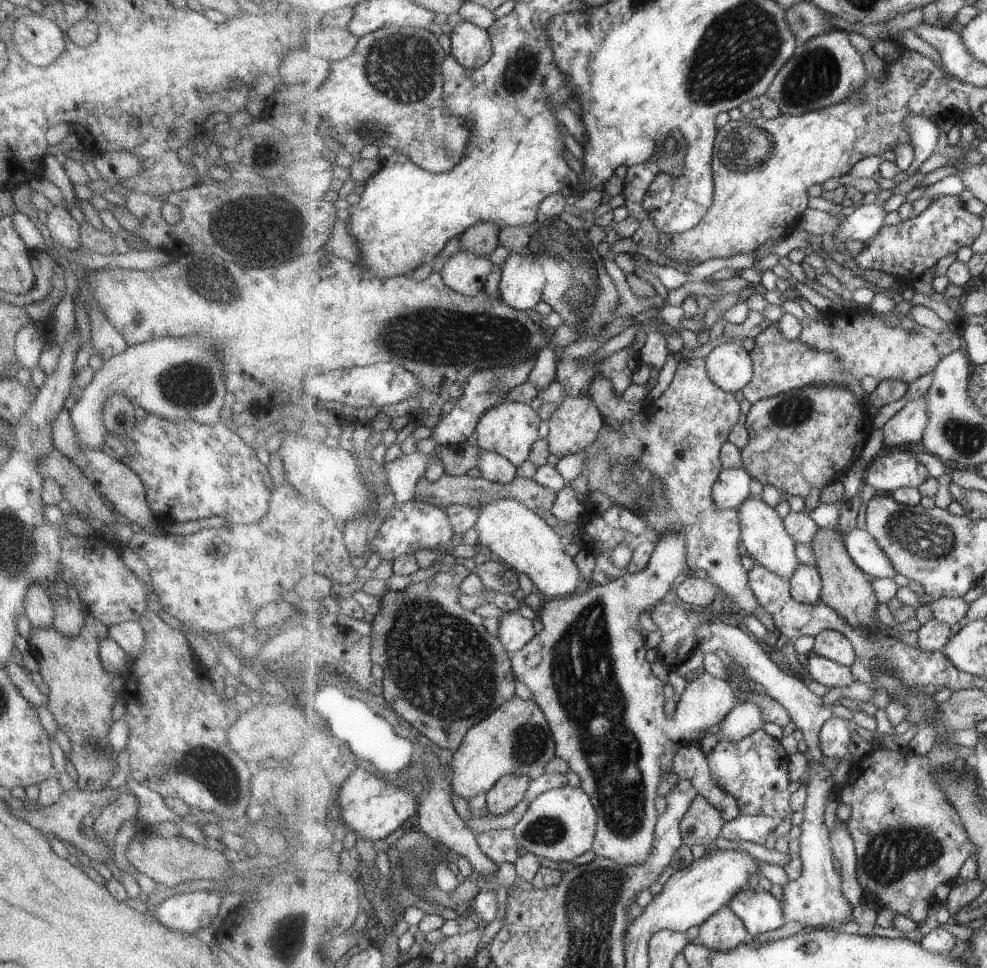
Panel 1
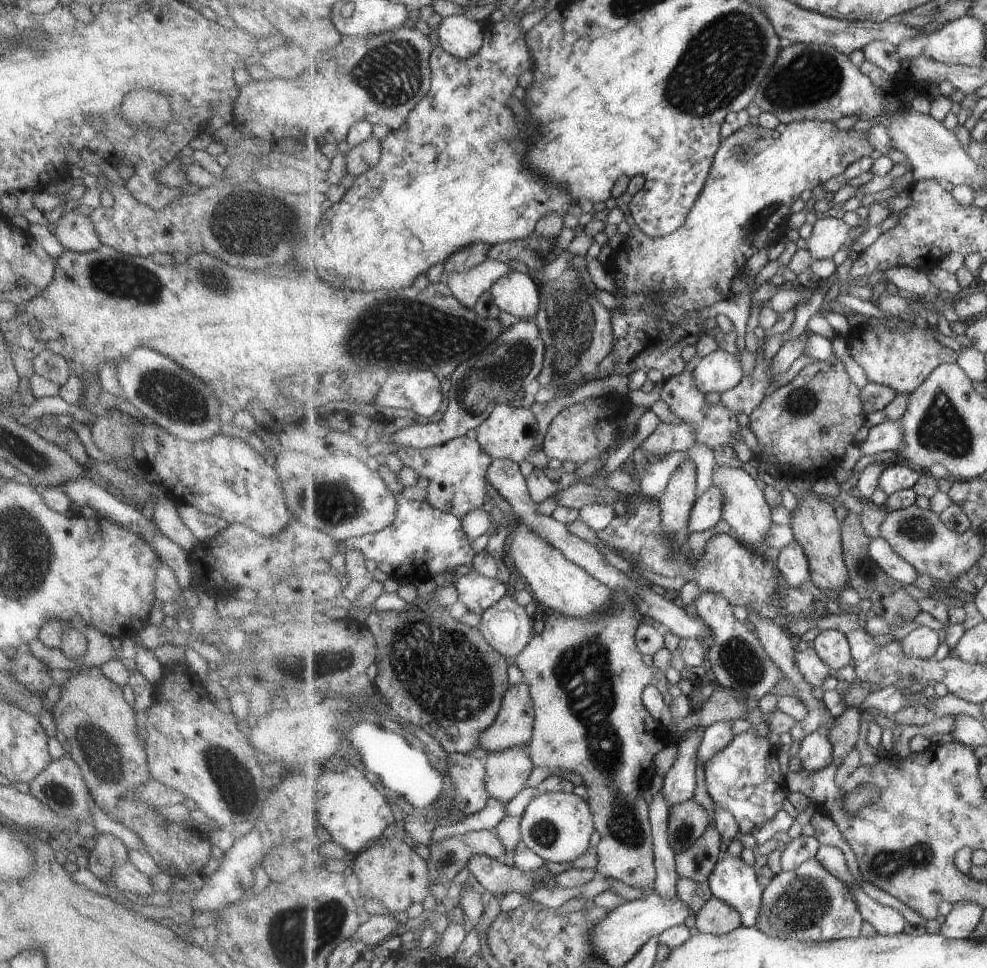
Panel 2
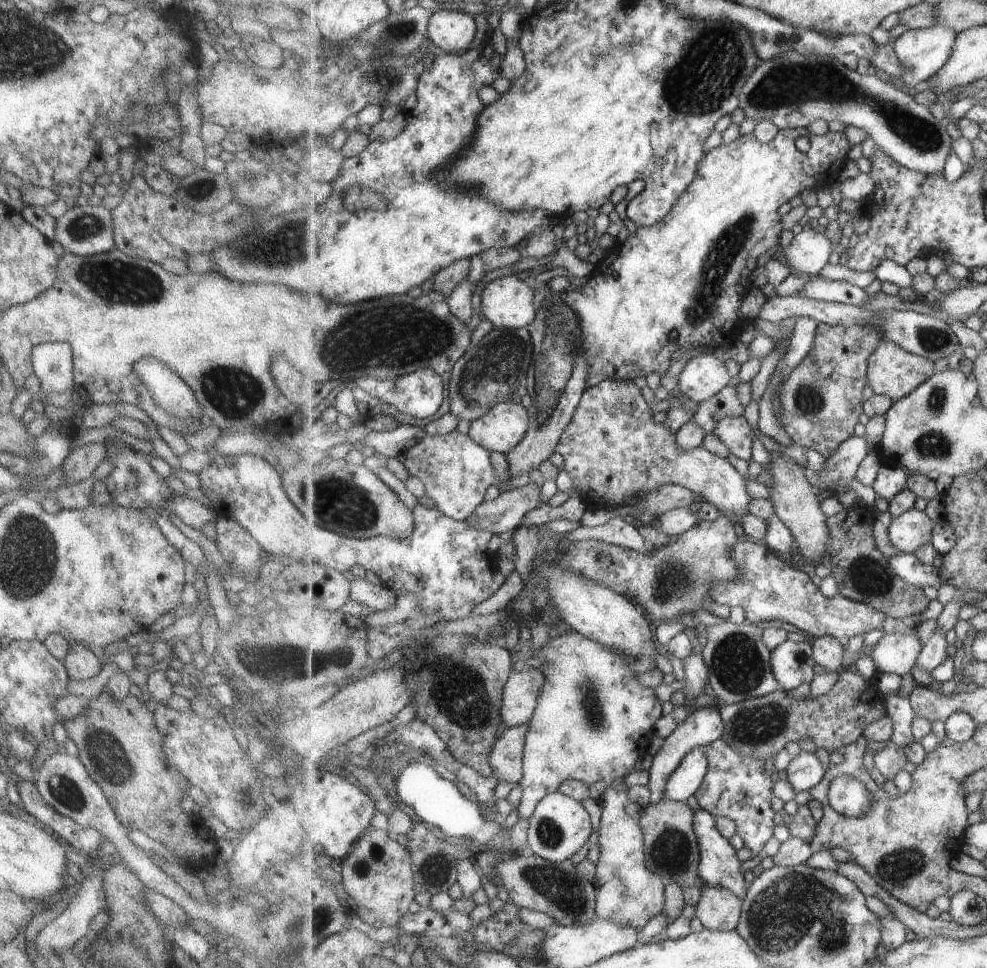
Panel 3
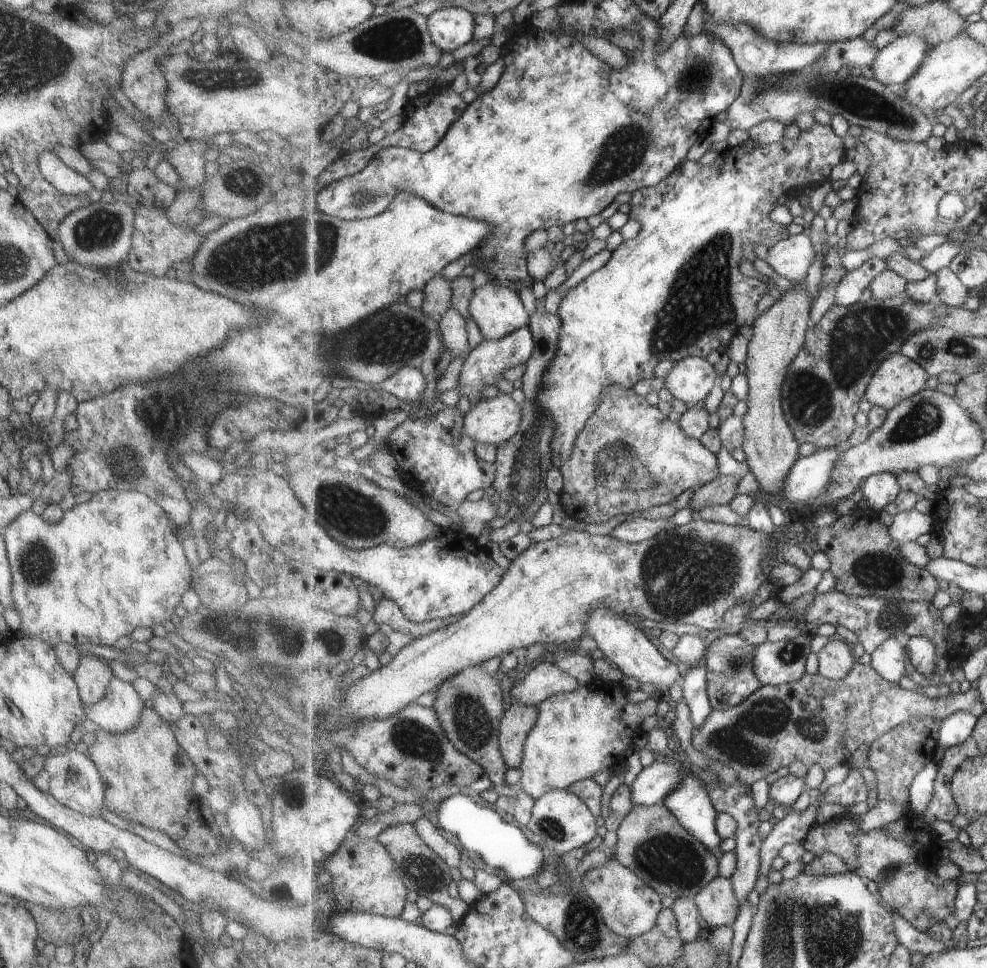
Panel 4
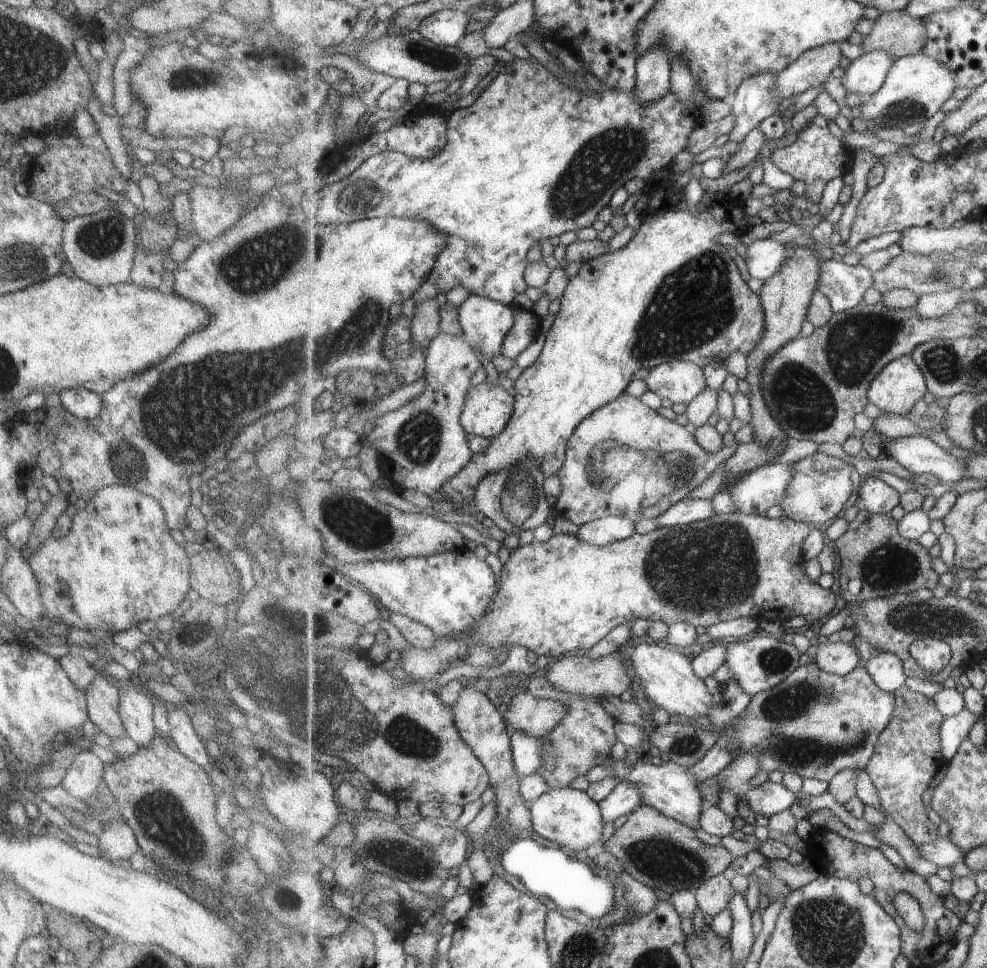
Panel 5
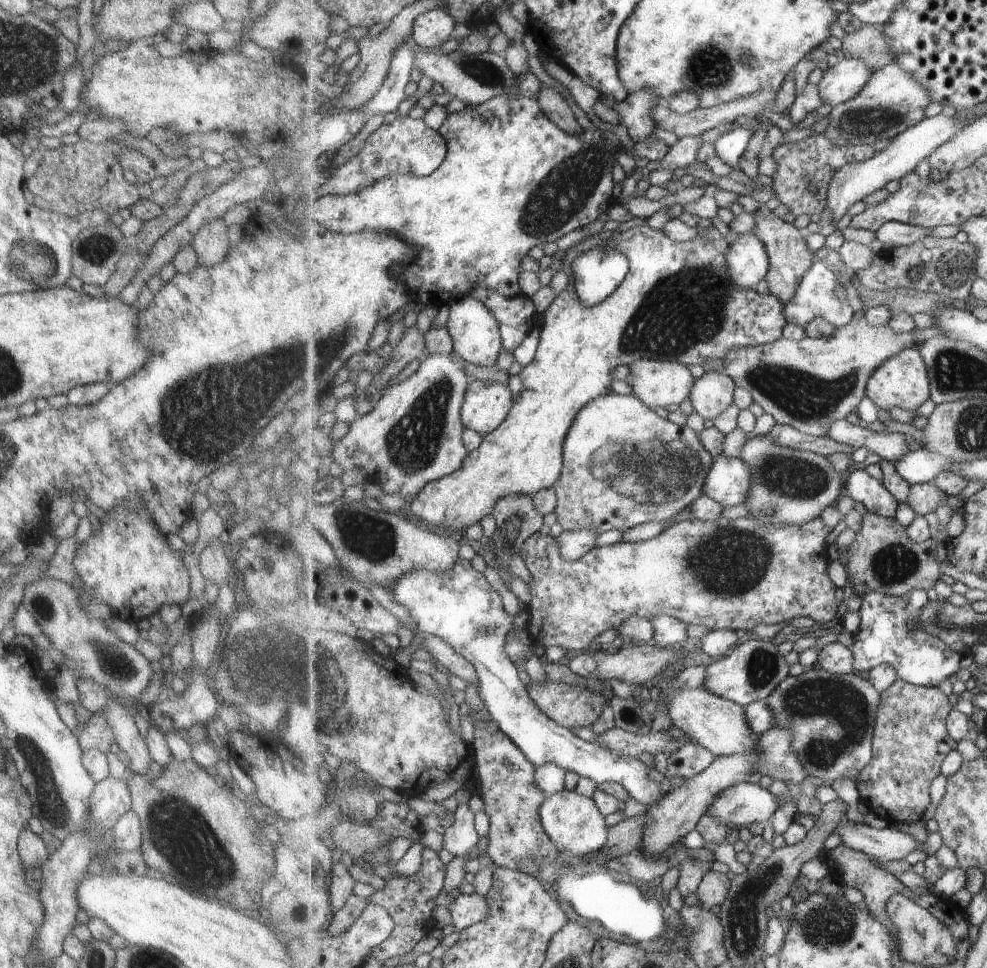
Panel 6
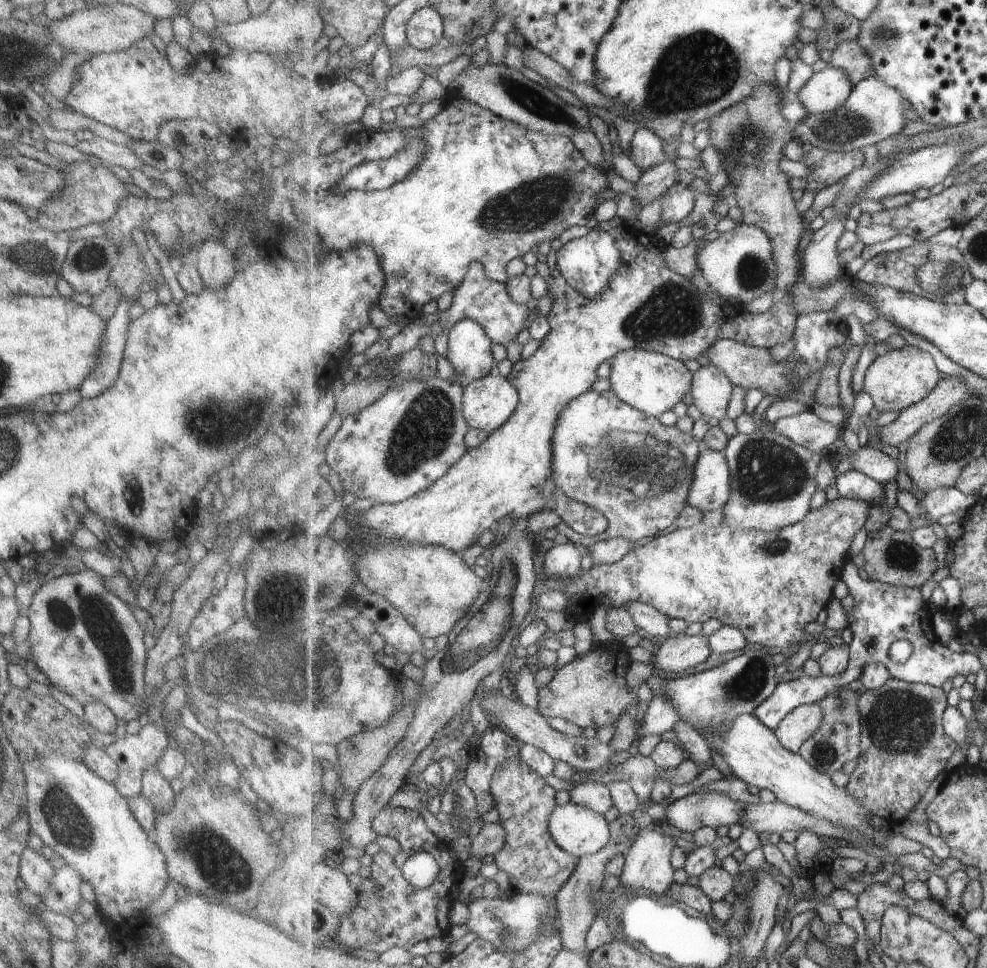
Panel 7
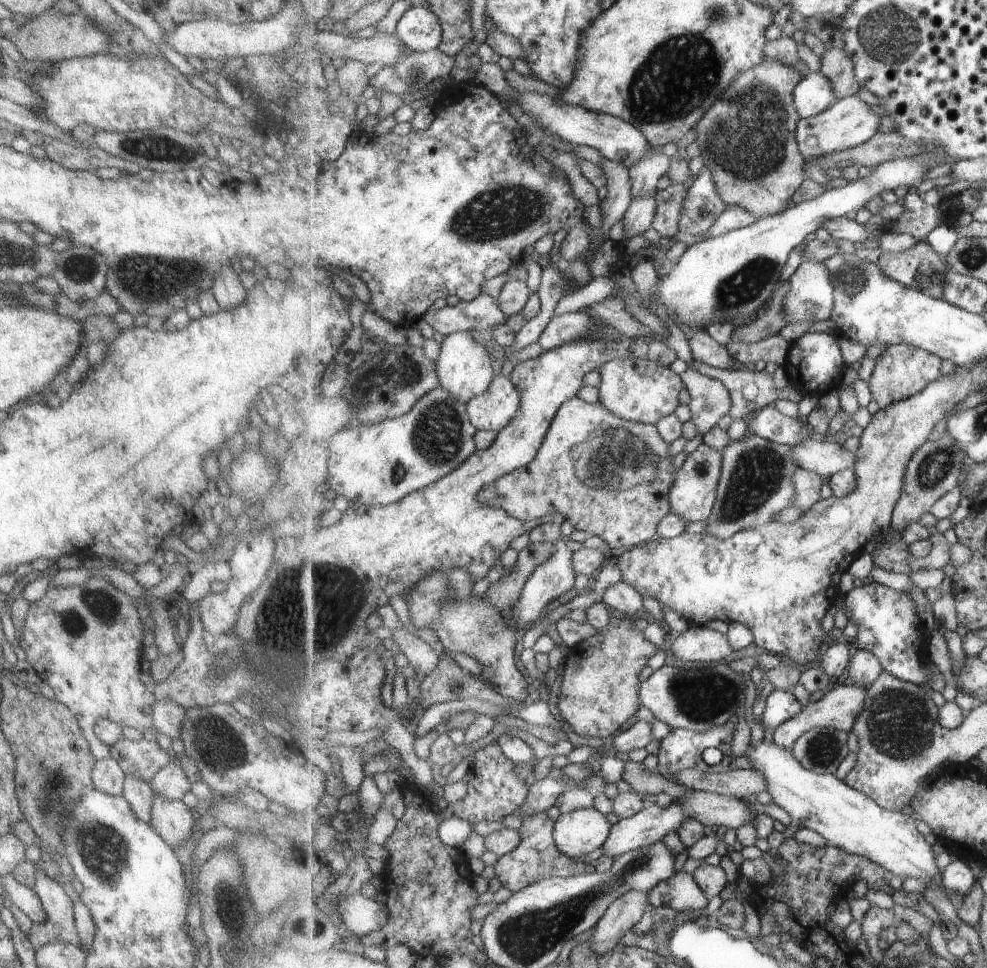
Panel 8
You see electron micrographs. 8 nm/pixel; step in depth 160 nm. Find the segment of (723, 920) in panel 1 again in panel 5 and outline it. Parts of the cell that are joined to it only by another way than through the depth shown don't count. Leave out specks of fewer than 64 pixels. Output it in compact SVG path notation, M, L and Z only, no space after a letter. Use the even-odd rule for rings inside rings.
M721 873L696 888L696 899L704 914L719 914L729 907L736 893L727 876Z

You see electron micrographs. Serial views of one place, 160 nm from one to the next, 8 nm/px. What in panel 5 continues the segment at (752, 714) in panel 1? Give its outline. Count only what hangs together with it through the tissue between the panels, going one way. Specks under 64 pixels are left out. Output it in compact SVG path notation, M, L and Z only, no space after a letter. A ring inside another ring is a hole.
M620 781L617 788L601 802L602 813L607 821L628 815L642 804L640 790L631 783Z

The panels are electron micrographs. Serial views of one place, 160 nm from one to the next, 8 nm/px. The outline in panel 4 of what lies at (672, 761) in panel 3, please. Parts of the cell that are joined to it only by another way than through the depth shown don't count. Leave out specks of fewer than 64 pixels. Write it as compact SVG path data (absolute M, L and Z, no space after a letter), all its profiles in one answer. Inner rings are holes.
M706 665L691 667L683 677L681 686L684 699L691 712L692 732L703 726L706 718L714 711L708 695L708 670Z

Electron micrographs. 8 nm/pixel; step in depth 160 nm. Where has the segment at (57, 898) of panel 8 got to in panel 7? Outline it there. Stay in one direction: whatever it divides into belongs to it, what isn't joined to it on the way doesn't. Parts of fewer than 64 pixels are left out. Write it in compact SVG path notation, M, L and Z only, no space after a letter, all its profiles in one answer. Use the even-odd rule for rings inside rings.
M26 846L20 854L18 876L24 882L24 888L37 894L40 898L46 893L54 871L55 868L45 858L42 858L39 852Z

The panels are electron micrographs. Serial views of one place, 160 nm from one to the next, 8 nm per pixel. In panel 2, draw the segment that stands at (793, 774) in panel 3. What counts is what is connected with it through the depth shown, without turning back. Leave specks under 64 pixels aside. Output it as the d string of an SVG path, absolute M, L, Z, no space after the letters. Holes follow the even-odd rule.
M818 732L809 734L800 744L798 756L803 769L819 772L833 762L833 744L828 735L823 736Z

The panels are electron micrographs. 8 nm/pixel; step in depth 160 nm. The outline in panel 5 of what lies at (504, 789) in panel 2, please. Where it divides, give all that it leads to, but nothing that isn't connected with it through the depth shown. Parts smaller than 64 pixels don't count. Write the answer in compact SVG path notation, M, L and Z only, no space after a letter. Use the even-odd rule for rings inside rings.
M519 691L506 706L504 713L509 730L521 729L538 737L548 734L565 718L568 708L557 699L536 697Z

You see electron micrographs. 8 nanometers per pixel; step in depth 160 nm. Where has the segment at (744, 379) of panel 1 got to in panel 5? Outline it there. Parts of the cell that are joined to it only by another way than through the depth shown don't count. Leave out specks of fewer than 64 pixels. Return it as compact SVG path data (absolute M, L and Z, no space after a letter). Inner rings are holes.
M691 361L663 363L650 369L644 381L659 398L686 405L707 386L702 368Z

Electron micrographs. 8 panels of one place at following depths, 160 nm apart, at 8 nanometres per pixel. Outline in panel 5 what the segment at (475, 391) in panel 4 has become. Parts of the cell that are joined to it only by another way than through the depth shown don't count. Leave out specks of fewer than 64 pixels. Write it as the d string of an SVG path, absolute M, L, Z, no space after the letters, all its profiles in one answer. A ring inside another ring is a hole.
M512 306L517 312L515 324L503 343L502 355L517 358L541 333L542 317L535 315L531 309Z

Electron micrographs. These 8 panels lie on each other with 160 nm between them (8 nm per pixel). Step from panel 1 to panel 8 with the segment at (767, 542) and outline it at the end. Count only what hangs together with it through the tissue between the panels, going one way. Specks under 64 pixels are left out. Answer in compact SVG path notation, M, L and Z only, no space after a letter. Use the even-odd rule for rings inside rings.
M575 397L559 407L535 460L486 486L478 499L523 521L561 513L575 529L599 536L611 548L639 547L658 534L658 526L671 513L670 490L679 470L671 470L672 459L670 444L663 441L655 425L628 421L607 410L601 402L593 404Z

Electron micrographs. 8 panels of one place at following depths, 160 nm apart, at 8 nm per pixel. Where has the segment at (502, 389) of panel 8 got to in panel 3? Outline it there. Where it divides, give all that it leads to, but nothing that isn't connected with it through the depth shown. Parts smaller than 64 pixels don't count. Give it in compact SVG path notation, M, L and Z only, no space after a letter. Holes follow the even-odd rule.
M504 402L474 420L470 424L469 435L479 446L507 454L523 440L529 429L529 408L519 402Z

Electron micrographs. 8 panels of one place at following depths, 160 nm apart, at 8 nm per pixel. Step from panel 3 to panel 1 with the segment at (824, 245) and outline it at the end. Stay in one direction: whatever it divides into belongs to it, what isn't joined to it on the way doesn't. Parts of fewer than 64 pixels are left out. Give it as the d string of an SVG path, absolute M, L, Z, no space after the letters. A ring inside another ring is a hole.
M865 204L857 210L848 211L847 218L841 222L833 234L833 240L837 239L844 246L849 240L869 240L883 228L887 212L883 205Z

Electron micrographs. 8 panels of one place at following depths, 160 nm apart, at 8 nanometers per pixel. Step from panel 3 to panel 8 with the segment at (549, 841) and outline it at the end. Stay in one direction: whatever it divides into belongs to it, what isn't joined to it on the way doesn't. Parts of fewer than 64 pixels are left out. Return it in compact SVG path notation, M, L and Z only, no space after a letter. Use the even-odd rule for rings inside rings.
M594 807L577 809L557 818L554 839L563 854L581 858L602 848L610 836L611 827L607 816Z

